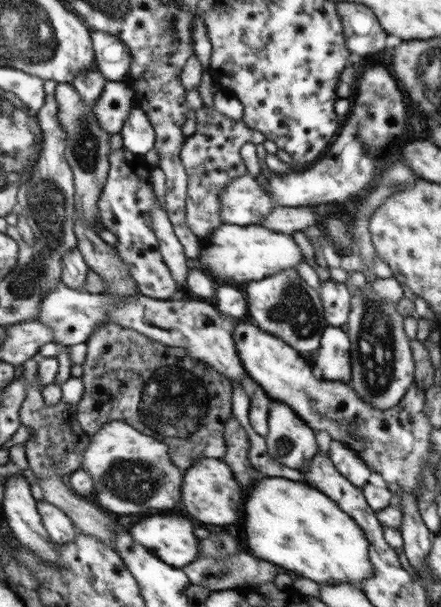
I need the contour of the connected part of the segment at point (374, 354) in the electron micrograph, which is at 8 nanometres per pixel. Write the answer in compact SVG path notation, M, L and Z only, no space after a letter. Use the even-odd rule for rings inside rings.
M368 283L364 292L352 295L346 323L349 339L353 342L350 386L363 401L381 411L395 407L404 400L414 382L414 354L404 331L404 316L396 310L396 306L382 299Z

